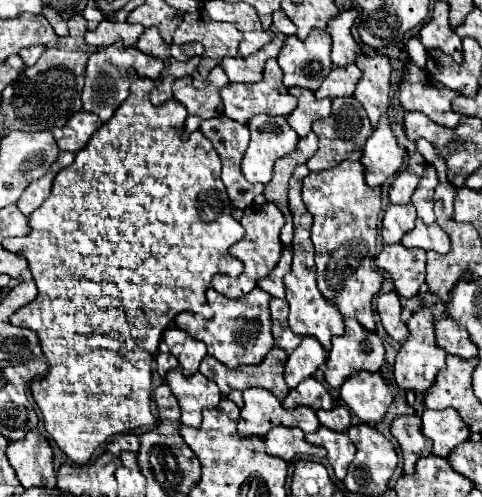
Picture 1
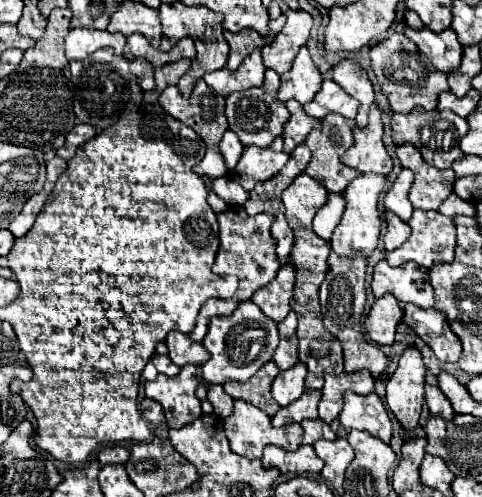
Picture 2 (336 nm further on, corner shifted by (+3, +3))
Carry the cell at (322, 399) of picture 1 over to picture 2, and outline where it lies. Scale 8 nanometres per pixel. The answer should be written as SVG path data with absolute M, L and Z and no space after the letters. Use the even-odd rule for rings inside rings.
M307 389L297 401L293 401L293 403L287 405L287 407L281 407L281 409L271 417L271 423L273 423L275 427L283 427L283 425L287 425L287 423L291 423L291 421L301 423L303 419L317 419L319 399L321 399L321 391Z

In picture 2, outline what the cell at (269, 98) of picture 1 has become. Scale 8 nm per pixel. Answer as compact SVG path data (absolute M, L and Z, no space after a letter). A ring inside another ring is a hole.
M267 69L265 83L261 87L231 93L227 97L225 115L229 119L229 129L233 129L237 133L237 137L241 139L243 145L267 147L269 143L273 143L273 139L283 135L283 125L289 121L291 113L287 111L285 103L281 103L277 99L277 89L279 89L279 75L273 69Z

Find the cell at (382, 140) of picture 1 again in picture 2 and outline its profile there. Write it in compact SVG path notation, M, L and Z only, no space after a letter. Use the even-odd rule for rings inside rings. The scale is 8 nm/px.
M367 173L367 175L355 177L347 185L345 189L347 207L345 207L341 223L337 225L331 237L331 249L337 257L355 257L357 251L361 251L363 257L371 257L381 235L381 217L377 211L377 203L379 203L379 195L387 189L387 183L389 183L387 177L377 177L375 173Z

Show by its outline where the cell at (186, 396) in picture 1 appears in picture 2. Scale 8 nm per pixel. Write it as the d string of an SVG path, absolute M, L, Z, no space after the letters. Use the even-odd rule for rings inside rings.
M185 365L177 377L157 375L153 381L147 381L145 395L161 403L169 427L181 429L203 415L201 401L195 395L199 381L201 369L195 365Z

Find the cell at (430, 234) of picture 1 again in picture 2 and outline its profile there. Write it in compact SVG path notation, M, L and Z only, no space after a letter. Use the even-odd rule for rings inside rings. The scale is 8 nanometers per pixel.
M415 209L413 217L409 219L409 227L411 227L411 237L407 239L407 243L401 245L399 249L387 253L387 263L391 267L399 267L407 261L415 261L417 265L429 269L435 263L453 261L453 255L455 255L455 221L453 221L453 217L445 217L439 211Z

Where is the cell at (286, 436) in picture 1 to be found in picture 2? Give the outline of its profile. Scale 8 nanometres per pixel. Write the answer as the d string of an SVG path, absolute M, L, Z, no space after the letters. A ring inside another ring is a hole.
M269 445L263 453L263 465L265 469L275 467L281 473L289 475L303 475L303 473L319 473L321 471L321 459L313 453L311 445L301 445L297 451L285 451Z

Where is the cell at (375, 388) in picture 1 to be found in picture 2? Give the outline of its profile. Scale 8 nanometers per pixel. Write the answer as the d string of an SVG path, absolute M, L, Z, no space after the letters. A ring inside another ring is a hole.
M347 393L345 407L339 415L339 421L345 431L359 429L359 431L371 433L383 443L391 441L391 421L389 421L387 409L383 407L381 399L375 393L369 393L369 395Z

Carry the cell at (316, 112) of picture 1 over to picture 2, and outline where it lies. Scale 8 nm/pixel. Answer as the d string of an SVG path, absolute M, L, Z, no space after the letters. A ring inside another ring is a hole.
M287 101L285 105L287 105L287 109L291 111L291 119L289 119L289 123L285 125L285 135L283 135L283 139L285 139L285 153L291 153L299 143L305 141L305 137L309 135L311 129L319 127L319 121L313 119L313 117L309 119L309 117L305 115L301 103L297 103L297 101Z

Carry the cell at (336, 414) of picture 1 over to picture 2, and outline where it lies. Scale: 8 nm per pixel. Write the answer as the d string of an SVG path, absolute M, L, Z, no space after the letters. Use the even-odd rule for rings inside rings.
M321 419L303 421L301 427L303 427L303 431L305 431L305 435L303 435L303 443L305 443L305 445L311 445L311 443L317 441L317 439L333 441L333 439L337 437L337 435L331 431L331 427L329 427L325 421L321 421Z

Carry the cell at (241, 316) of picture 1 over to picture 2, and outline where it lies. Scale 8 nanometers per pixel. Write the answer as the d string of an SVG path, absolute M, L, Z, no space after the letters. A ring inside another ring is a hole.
M243 301L237 307L237 313L229 317L213 317L209 323L209 333L203 339L205 349L211 353L211 359L201 365L203 381L197 387L197 397L207 399L207 385L223 385L227 381L249 381L267 361L271 361L277 345L277 323L271 323L269 317L261 313L251 301ZM207 383L207 385L203 385Z

